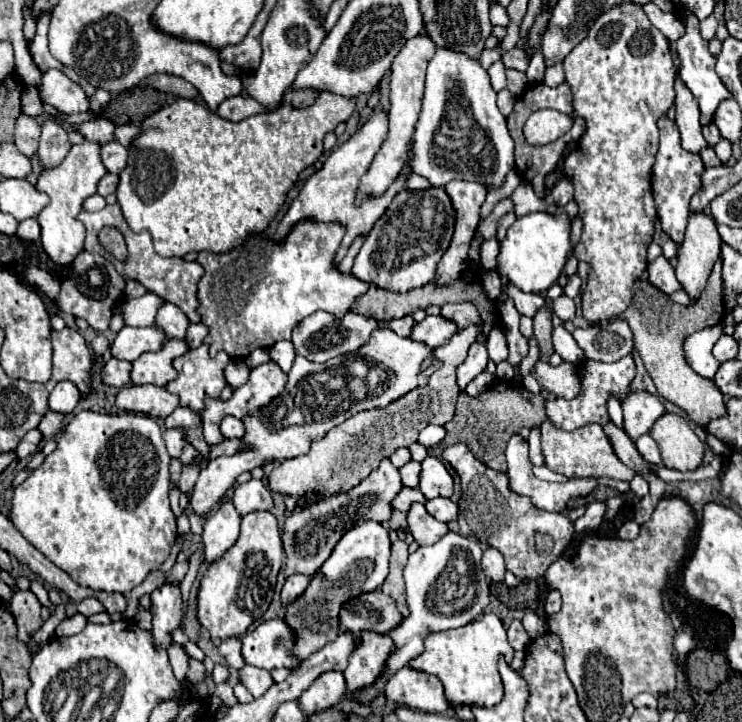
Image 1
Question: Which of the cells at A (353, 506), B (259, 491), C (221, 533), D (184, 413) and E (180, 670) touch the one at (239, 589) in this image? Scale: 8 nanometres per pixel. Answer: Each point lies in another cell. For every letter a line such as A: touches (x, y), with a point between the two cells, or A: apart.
A: touches (283, 548)
B: touches (256, 510)
C: touches (232, 544)
D: apart
E: apart

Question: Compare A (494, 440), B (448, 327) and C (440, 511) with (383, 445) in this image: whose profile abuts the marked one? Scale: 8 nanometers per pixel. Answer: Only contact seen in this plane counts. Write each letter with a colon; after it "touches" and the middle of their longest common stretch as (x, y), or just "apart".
A: touches (454, 409)
B: touches (448, 342)
C: apart

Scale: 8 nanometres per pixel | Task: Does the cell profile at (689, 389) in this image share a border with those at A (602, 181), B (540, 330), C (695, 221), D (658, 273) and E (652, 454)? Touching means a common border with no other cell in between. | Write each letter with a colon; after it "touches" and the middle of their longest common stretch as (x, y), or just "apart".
A: touches (631, 296)
B: apart
C: touches (709, 277)
D: touches (658, 288)
E: apart

